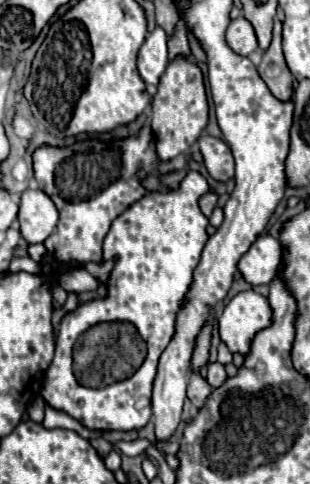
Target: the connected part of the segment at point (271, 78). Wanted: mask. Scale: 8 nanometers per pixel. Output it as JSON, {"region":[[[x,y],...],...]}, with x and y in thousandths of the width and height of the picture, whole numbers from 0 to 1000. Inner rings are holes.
{"region":[[[890,39],[884,64],[877,64],[877,89],[845,110],[832,151],[884,200],[897,200],[903,209],[929,209],[942,200],[942,188],[948,188],[942,184],[948,163],[942,163],[942,151],[916,126],[916,110],[910,110],[903,89],[910,89],[910,56],[903,56],[903,43]]]}

